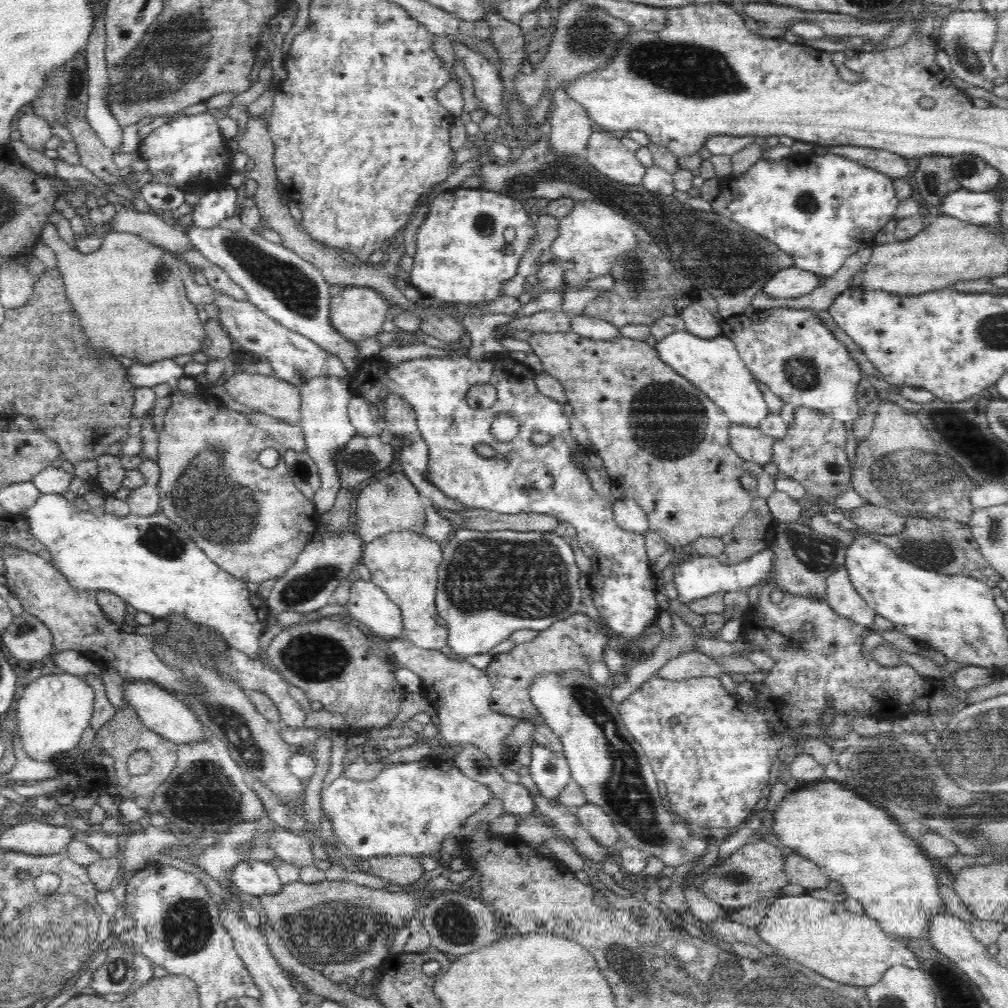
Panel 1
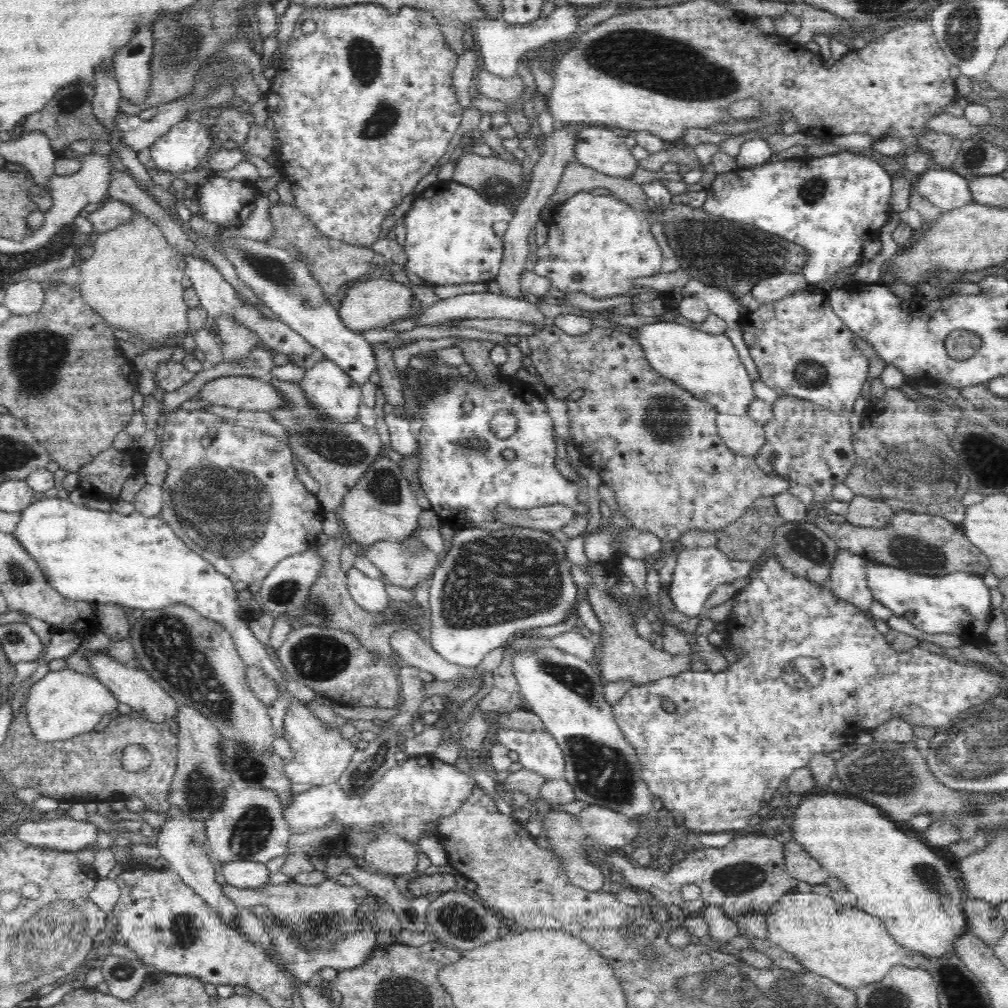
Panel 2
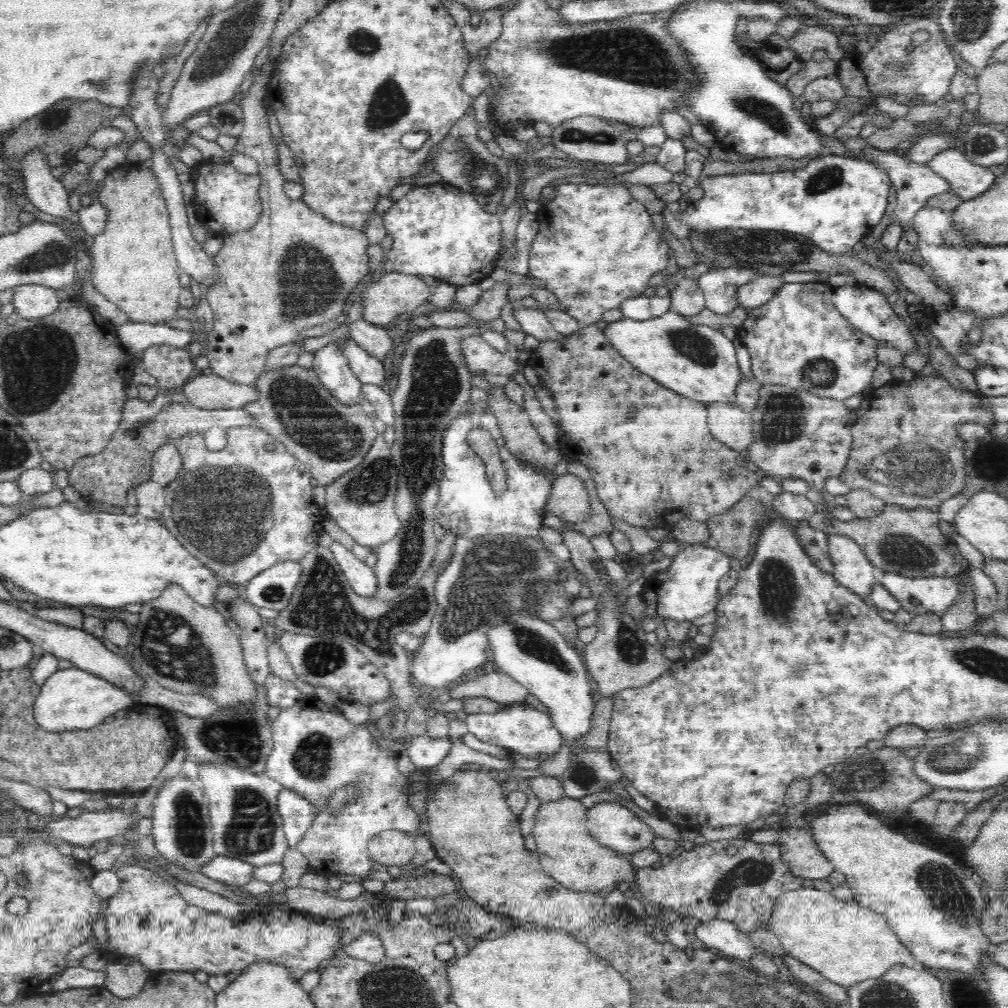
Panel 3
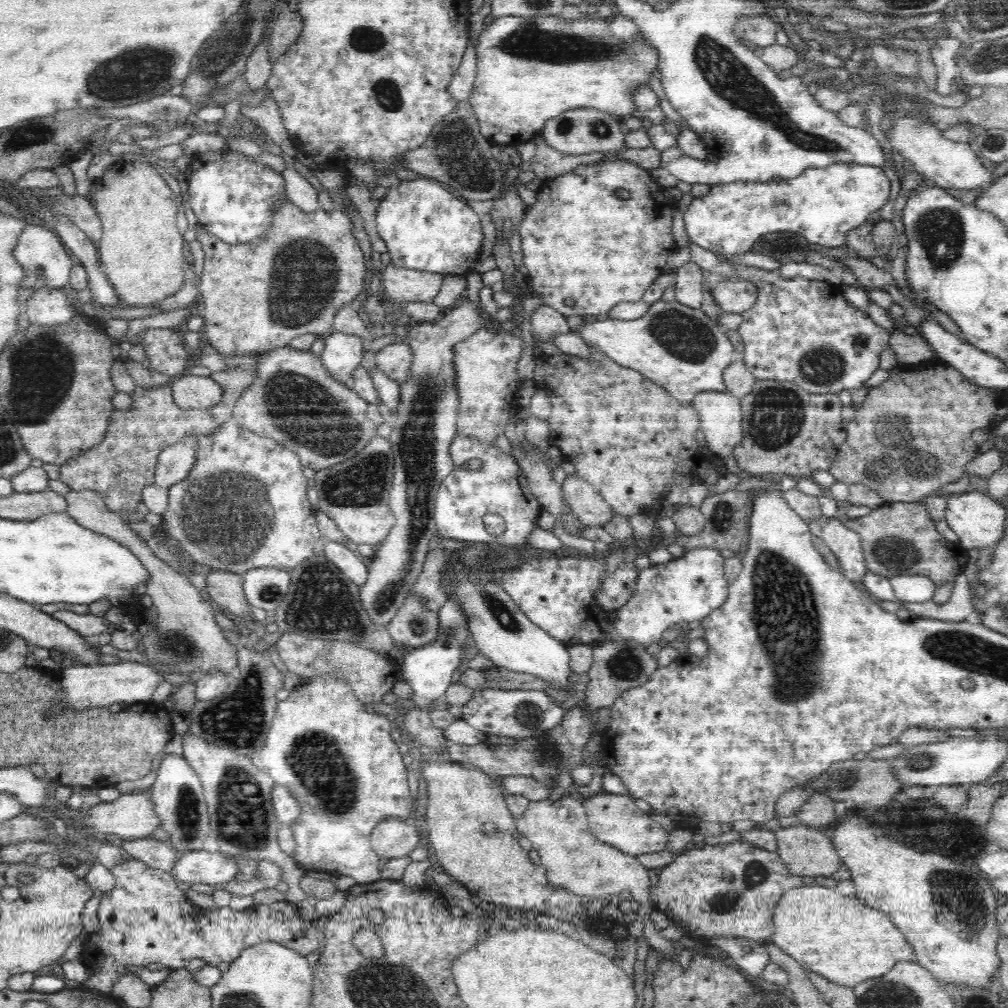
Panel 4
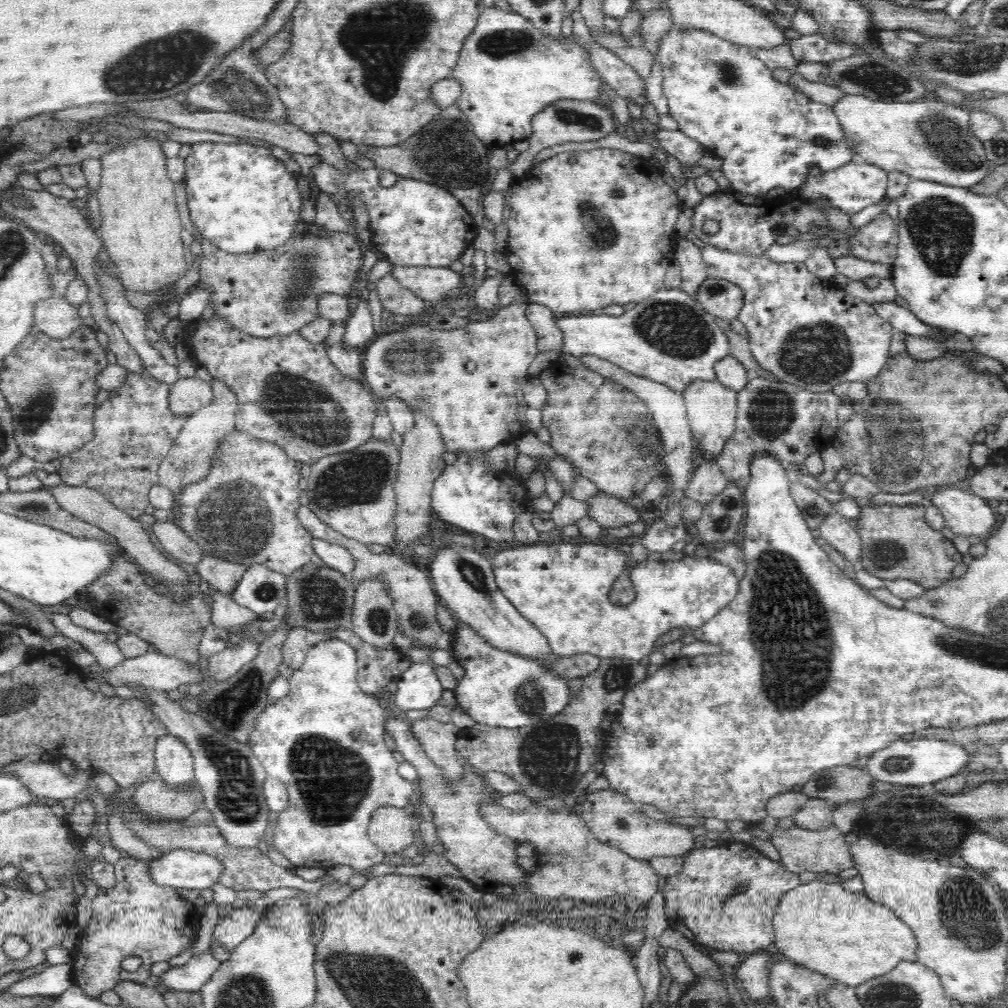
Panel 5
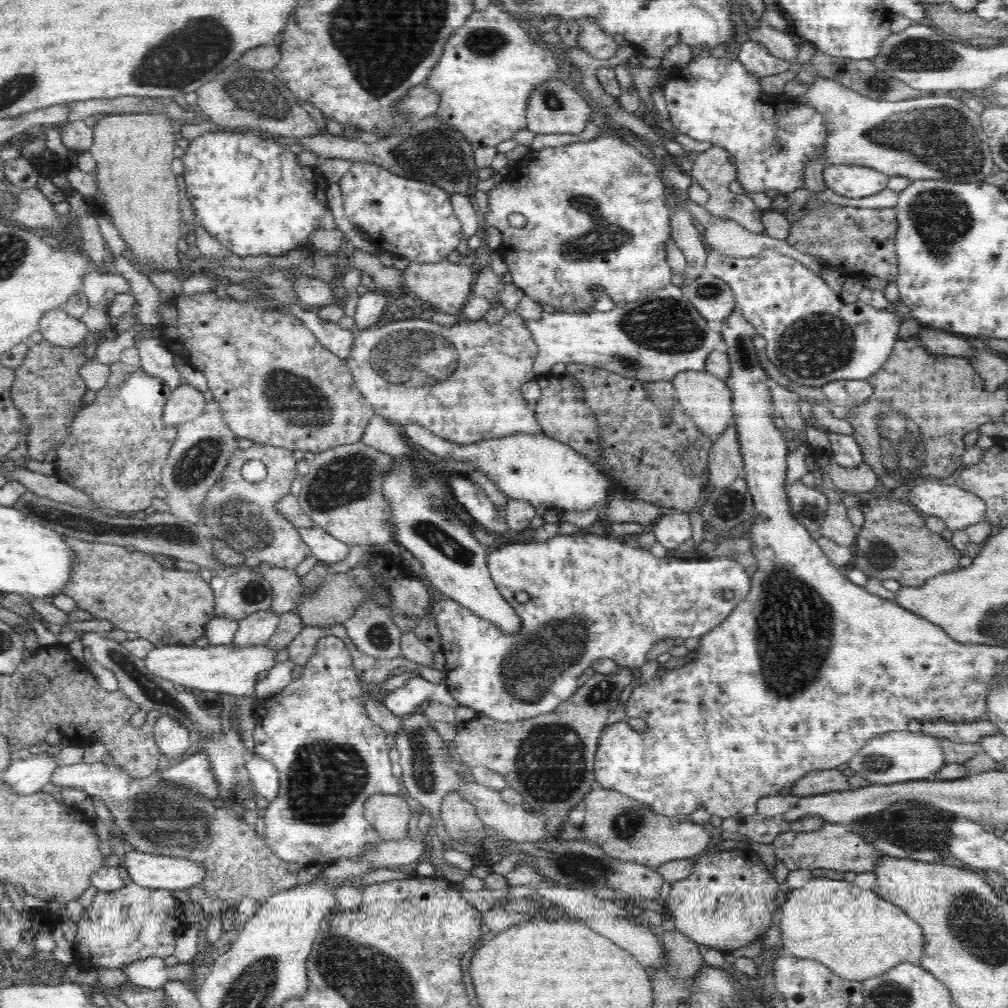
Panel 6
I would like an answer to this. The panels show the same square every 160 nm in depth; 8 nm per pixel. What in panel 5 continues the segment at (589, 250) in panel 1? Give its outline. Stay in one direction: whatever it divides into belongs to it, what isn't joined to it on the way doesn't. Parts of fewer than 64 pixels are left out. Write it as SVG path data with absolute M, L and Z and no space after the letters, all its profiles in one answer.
M599 148L588 151L558 153L533 166L522 177L522 183L512 183L510 188L503 192L504 206L510 209L508 220L505 223L509 237L507 239L507 249L504 253L508 266L511 268L508 275L511 275L513 280L523 288L529 303L543 304L545 307L550 308L550 311L554 312L554 314L564 316L580 314L584 310L595 311L604 309L611 305L624 306L624 304L629 302L637 303L662 290L664 288L666 270L668 270L668 266L675 259L675 250L673 248L678 237L674 226L676 226L678 214L680 214L680 208L676 206L680 206L681 203L677 192L661 178L662 172L663 170L649 165L645 159L638 155L613 148Z

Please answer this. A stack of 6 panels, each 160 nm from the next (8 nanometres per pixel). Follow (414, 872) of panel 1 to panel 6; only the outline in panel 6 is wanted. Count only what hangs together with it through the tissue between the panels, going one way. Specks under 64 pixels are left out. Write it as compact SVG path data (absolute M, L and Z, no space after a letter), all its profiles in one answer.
M376 794L368 798L368 801L364 803L364 814L368 823L372 825L373 834L378 835L380 839L386 840L408 837L408 822L410 822L411 808L405 800L405 795Z

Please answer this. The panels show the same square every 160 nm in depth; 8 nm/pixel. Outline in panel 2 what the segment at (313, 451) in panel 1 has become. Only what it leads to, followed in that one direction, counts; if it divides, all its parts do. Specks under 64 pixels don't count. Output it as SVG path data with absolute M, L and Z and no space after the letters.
M326 357L320 362L313 364L306 372L301 382L302 389L308 397L308 401L312 403L312 407L316 407L320 411L322 417L332 419L332 422L347 423L358 419L358 406L362 403L361 385L354 382L338 363Z

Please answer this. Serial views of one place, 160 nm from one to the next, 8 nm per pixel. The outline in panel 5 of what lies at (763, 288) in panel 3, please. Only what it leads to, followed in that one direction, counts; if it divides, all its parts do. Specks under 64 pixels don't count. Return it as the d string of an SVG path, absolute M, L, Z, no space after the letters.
M708 277L699 286L694 297L706 312L731 321L740 315L744 291L730 281Z

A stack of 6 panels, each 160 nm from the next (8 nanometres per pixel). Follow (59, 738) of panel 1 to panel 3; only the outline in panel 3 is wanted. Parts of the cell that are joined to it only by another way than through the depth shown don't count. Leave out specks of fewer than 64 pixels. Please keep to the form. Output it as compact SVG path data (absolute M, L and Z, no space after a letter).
M74 666L58 670L45 680L34 700L33 715L45 731L79 731L95 727L106 716L124 714L133 704L132 696L124 687Z

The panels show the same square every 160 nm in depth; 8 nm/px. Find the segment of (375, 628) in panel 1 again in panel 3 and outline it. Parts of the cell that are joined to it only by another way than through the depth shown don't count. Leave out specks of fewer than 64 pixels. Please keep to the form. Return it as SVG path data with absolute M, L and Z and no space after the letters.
M338 542L329 548L335 557L336 563L346 576L350 587L359 595L364 597L376 596L378 590L378 580L374 569L370 568L365 562L360 562L351 551L343 548Z

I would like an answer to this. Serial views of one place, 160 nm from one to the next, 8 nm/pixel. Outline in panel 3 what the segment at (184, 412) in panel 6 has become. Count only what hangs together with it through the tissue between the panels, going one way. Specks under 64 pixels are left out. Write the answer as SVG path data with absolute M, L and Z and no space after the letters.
M214 373L209 375L194 375L190 382L185 382L180 391L184 392L188 403L196 408L204 408L208 410L214 410L219 408L241 408L244 405L250 404L255 400L258 400L260 393L255 388L255 385L238 384L230 380L226 380L221 376Z

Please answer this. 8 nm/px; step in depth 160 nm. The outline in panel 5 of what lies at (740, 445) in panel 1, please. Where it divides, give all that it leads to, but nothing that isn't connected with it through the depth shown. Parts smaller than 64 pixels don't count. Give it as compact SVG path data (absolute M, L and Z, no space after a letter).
M693 380L682 393L692 434L704 455L716 456L734 434L737 415L737 392L716 381Z

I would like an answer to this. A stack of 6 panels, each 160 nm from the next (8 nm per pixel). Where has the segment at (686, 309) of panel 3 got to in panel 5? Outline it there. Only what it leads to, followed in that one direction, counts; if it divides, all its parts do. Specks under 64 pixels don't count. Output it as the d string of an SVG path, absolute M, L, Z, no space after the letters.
M678 238L673 248L675 259L681 266L681 284L679 289L694 296L699 286L708 278L707 264L700 253L701 248L688 239Z

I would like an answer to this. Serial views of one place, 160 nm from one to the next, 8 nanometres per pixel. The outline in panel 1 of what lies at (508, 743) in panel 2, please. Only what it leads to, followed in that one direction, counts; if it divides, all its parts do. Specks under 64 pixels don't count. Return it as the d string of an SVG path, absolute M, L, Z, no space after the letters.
M533 743L530 765L527 767L541 796L548 800L558 801L567 784L571 782L571 770L565 755L541 745Z

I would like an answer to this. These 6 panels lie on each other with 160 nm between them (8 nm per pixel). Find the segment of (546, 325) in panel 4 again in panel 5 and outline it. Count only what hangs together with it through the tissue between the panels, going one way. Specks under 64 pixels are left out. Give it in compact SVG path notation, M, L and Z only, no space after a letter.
M529 303L526 317L538 337L538 353L545 350L556 350L563 345L564 335L557 325L557 314L543 304Z

